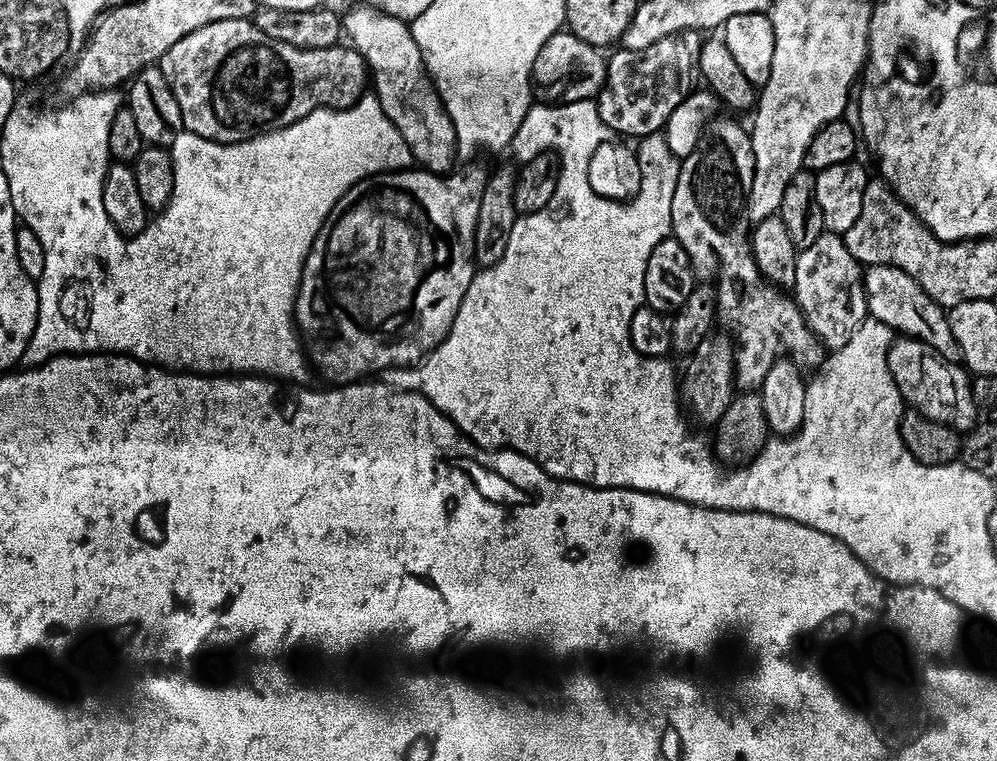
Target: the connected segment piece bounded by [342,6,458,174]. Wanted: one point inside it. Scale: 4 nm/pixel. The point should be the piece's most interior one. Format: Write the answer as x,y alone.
398,77

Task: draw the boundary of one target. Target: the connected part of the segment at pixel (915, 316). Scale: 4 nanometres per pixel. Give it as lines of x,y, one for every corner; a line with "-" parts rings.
869,264
863,269
864,297
868,303
868,316
873,320
890,326
893,333
904,338
921,340
929,344
938,354
947,360
960,360
960,351
954,342
954,334
950,330
950,322
945,309
941,308
910,274
885,264

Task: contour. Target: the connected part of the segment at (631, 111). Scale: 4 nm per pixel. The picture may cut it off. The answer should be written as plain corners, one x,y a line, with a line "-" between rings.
699,31
675,32
666,38
658,38
658,42
646,46
646,50
616,50
620,52
609,55
606,82
600,95
595,97
602,122
606,122
614,134
655,137
670,114
674,114
674,106
693,91
692,76
694,80
698,72
701,43

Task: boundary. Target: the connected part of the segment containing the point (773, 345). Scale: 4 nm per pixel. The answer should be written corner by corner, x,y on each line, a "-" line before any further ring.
717,118
711,120
711,122
704,127
704,131
700,134
700,141
697,142
696,147
693,148
690,155
683,157
682,163
679,165
676,174
674,202
672,203
672,236
682,246
682,250
686,250
686,254
692,263
692,271
696,273
697,277
704,282
714,282
714,291
716,293
716,318
719,327
734,341
735,387
740,390
759,389
761,382
766,378
766,372
770,370
770,366
774,366
774,362
781,358
792,360
800,365
801,369
808,370
808,368
812,367
812,369
815,369
826,356
825,349
822,347
819,338
808,329
808,323
804,320
802,310
797,306
795,299
793,299
787,291
781,290
777,285
765,280
763,274
760,272
760,267
756,265
756,259
752,256
750,224
746,219
750,182
754,182
754,150
752,149
752,138
749,129
745,127
745,125
743,128
742,125
735,124
732,120

